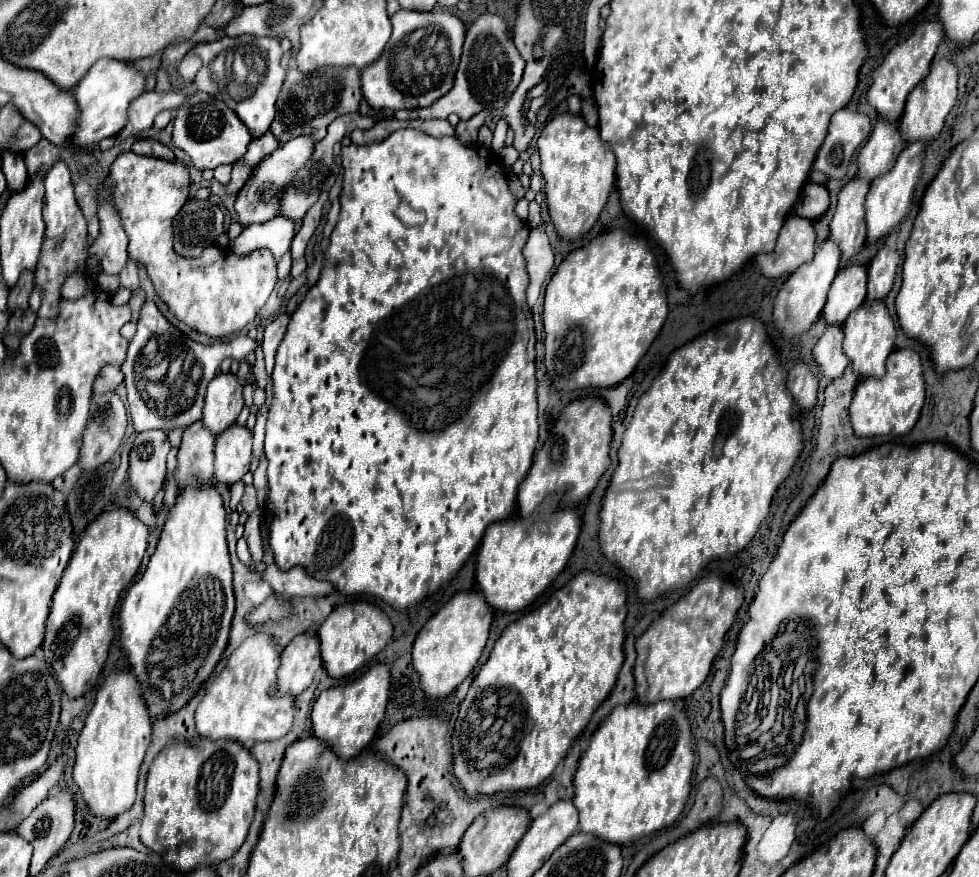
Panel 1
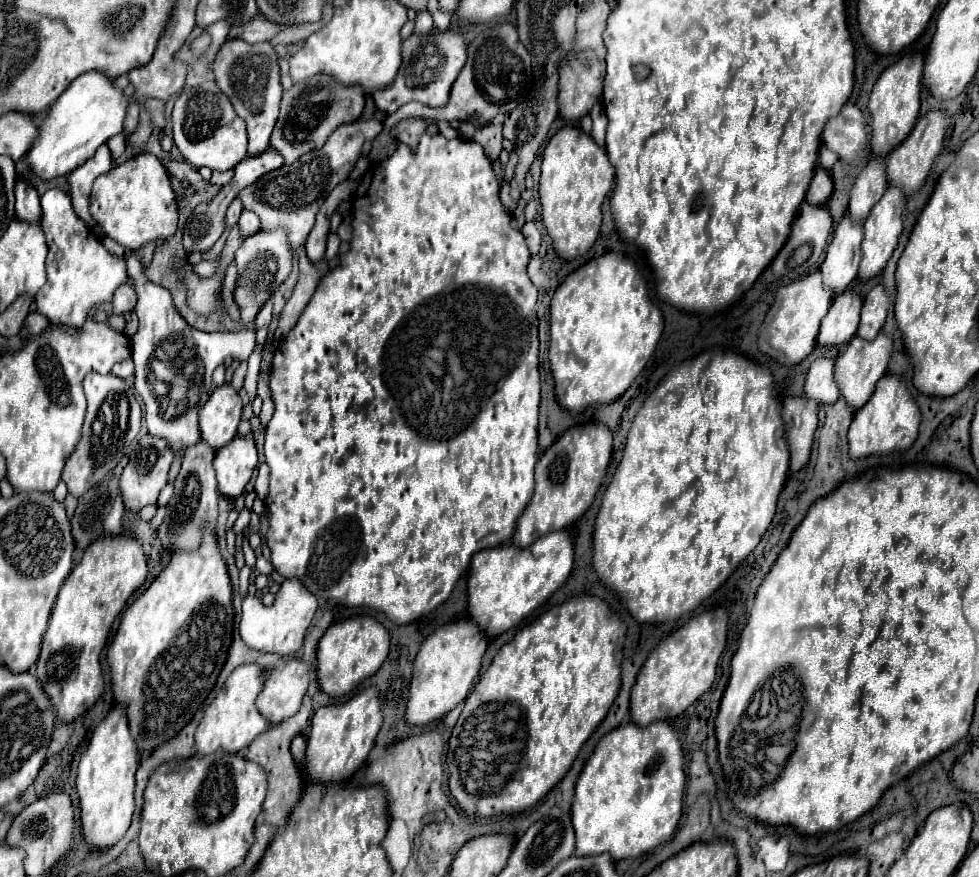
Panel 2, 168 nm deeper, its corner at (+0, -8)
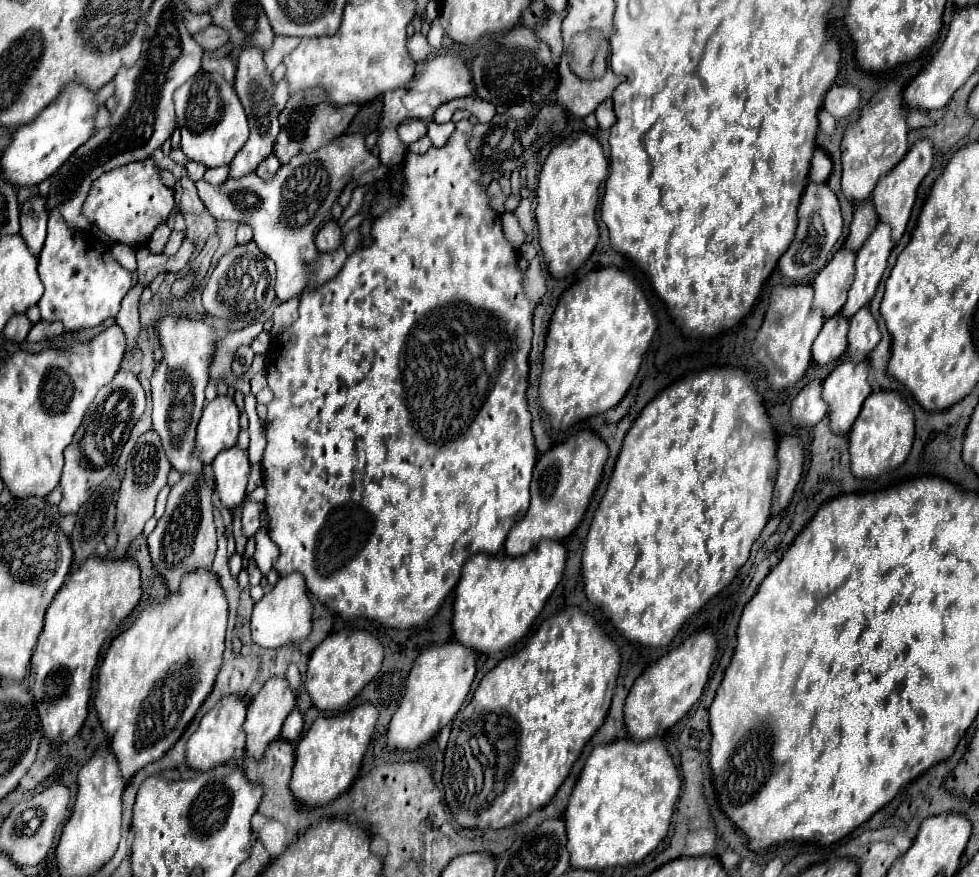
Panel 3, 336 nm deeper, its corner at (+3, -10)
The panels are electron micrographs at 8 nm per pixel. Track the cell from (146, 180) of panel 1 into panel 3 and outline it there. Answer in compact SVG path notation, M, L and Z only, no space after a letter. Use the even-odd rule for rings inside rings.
M144 160L120 166L94 180L82 212L86 220L98 226L112 242L120 242L126 246L140 246L152 236L154 228L168 218L172 208L174 208L174 190L160 180L158 166L152 160Z

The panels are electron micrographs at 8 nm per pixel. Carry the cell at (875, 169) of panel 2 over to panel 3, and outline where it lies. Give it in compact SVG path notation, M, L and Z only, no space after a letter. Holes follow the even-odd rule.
M864 202L864 204L856 206L854 208L854 220L852 220L850 234L846 238L844 248L858 252L860 244L864 244L864 240L868 238L868 232L872 232L872 228L876 228L876 224L878 224L878 216L876 216L872 202Z

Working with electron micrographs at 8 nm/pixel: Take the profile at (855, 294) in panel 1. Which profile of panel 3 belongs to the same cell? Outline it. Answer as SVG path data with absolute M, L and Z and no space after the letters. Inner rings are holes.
M836 314L824 322L824 328L820 330L820 334L812 346L812 352L814 352L812 356L818 366L830 364L844 356L846 346L848 346L848 340L846 340L848 324L850 324L850 320L846 320L842 314Z

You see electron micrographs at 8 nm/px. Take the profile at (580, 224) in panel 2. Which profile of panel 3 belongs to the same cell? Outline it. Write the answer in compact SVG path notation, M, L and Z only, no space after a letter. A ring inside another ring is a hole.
M572 134L554 146L542 166L538 180L536 224L540 232L540 248L548 272L560 280L576 272L598 244L596 206L600 198L600 184L608 176L608 160L604 158L600 142L590 134Z

